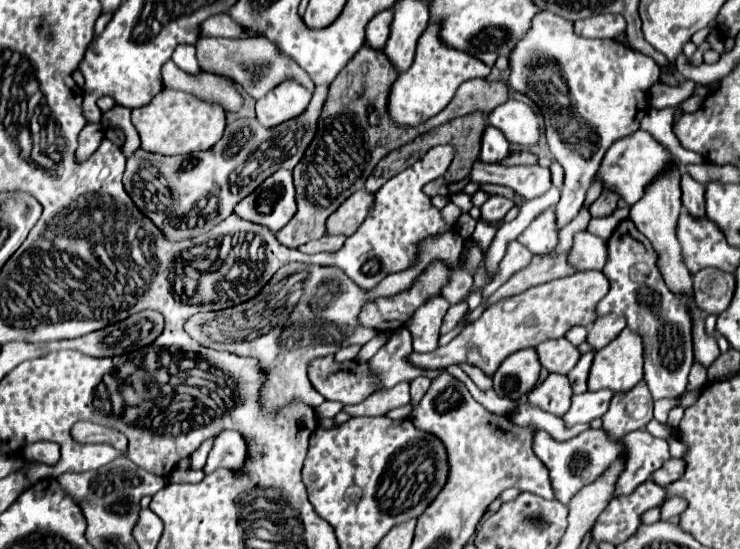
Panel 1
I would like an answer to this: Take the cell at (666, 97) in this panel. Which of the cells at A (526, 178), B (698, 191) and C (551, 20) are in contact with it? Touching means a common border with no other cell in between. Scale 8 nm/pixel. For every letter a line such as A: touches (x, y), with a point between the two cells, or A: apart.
A: apart
B: apart
C: touches (648, 94)

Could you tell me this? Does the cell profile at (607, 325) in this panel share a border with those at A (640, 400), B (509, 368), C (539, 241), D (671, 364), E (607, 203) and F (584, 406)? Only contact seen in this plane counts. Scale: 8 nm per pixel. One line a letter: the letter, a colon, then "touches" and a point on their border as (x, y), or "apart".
A: apart
B: apart
C: apart
D: touches (617, 314)
E: apart
F: apart

